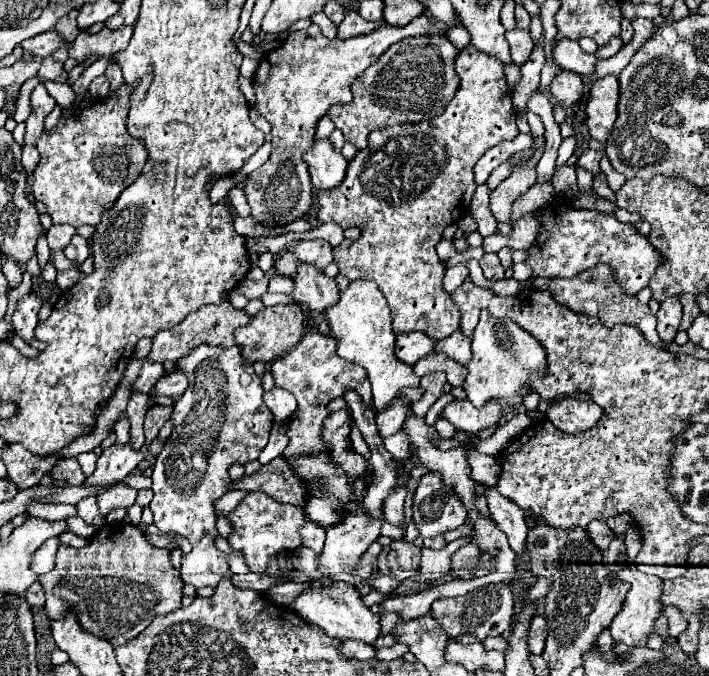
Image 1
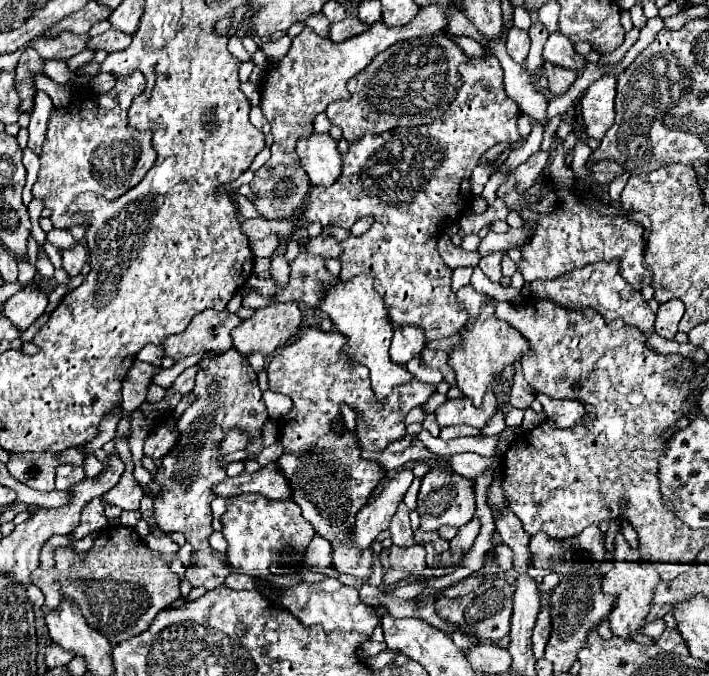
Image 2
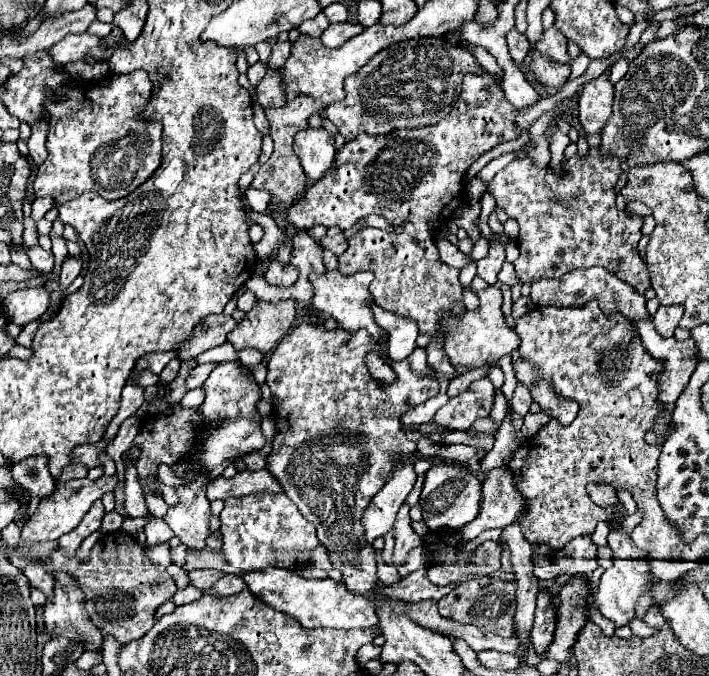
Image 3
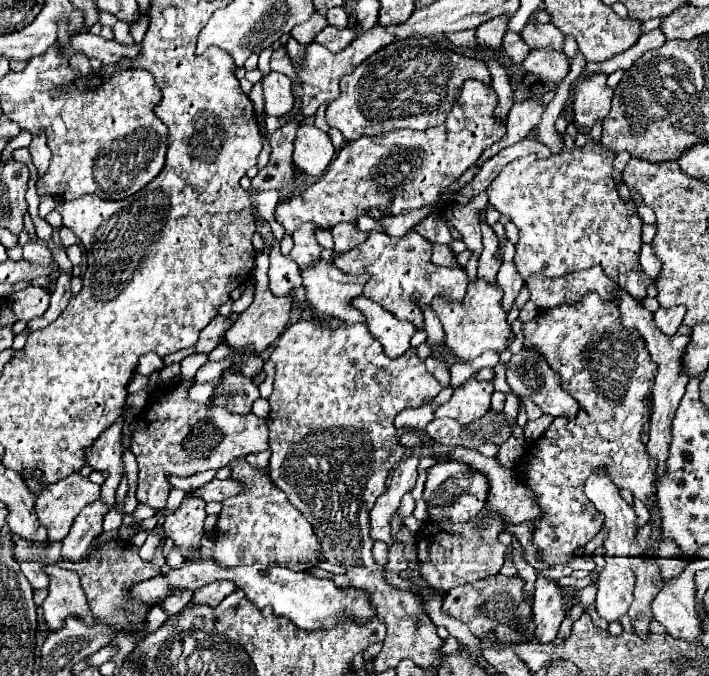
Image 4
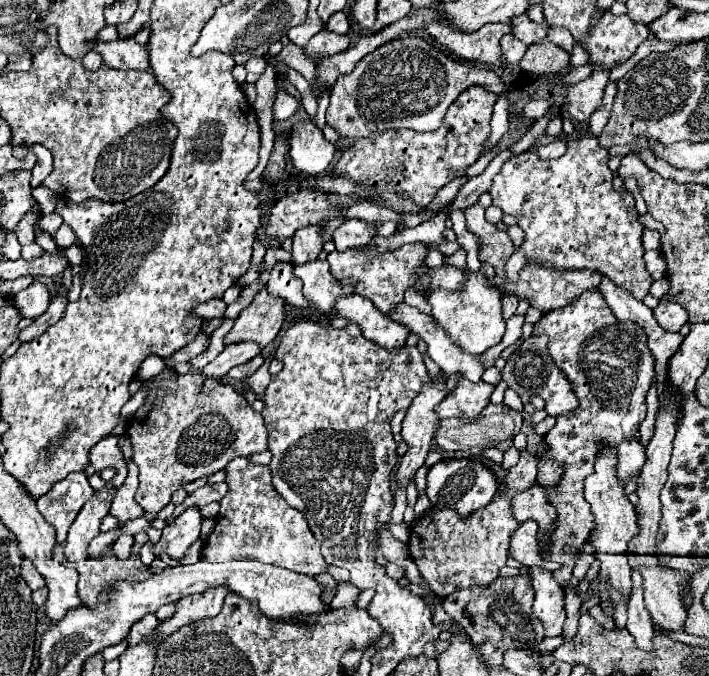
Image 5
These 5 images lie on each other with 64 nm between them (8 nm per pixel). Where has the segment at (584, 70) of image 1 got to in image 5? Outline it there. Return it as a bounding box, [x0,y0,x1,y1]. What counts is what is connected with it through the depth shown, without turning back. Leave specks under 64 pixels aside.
[512,14,550,46]

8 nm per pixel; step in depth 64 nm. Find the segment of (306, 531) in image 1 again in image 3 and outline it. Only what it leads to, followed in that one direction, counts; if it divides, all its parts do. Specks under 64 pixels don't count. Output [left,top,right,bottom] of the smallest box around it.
[310,544,333,571]

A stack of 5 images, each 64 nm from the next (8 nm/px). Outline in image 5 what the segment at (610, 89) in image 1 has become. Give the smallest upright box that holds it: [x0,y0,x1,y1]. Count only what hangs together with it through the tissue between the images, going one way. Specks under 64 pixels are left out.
[566,66,608,124]

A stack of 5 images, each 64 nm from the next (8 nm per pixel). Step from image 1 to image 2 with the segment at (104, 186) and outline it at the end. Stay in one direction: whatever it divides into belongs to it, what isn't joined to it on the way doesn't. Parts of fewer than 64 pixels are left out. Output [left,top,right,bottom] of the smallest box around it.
[32,72,157,228]

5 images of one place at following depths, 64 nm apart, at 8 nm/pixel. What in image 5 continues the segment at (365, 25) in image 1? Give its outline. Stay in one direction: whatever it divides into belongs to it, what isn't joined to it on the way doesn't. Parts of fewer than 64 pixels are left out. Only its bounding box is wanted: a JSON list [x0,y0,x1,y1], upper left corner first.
[306,30,350,58]

